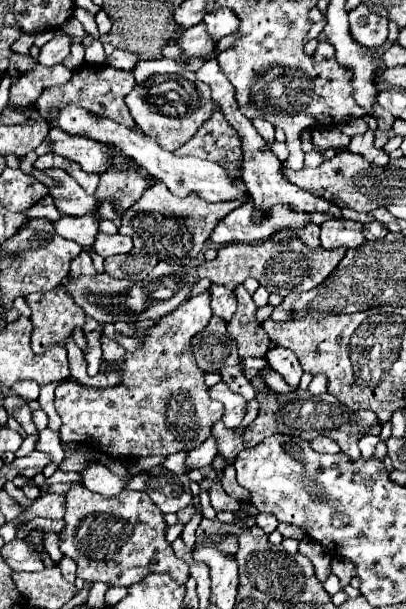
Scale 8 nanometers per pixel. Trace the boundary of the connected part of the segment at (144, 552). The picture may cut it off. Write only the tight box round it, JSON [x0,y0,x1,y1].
[59,485,189,587]

